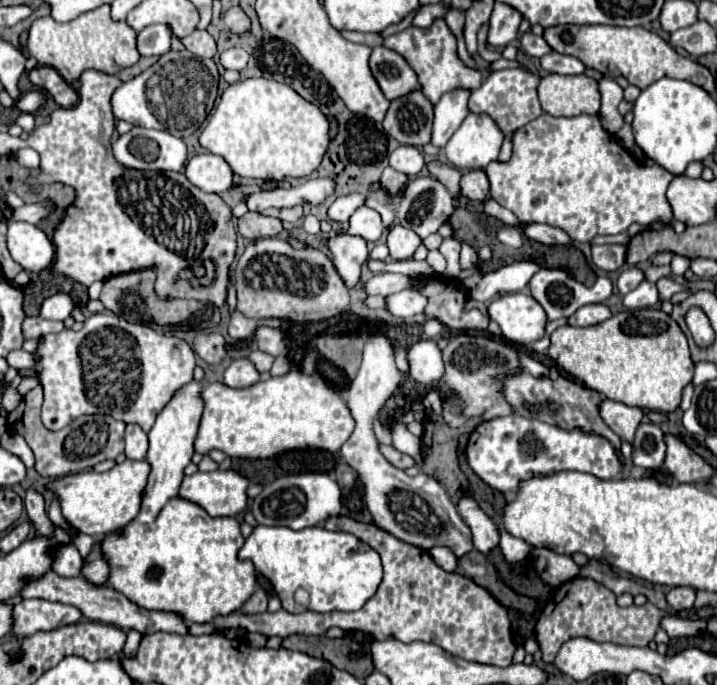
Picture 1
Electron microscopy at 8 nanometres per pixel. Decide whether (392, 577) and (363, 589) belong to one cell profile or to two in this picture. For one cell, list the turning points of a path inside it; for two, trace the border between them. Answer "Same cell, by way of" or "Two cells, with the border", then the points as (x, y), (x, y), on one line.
Two cells, with the border (361, 609), (367, 603), (367, 600), (375, 595), (379, 584), (381, 584), (383, 579), (381, 561)

